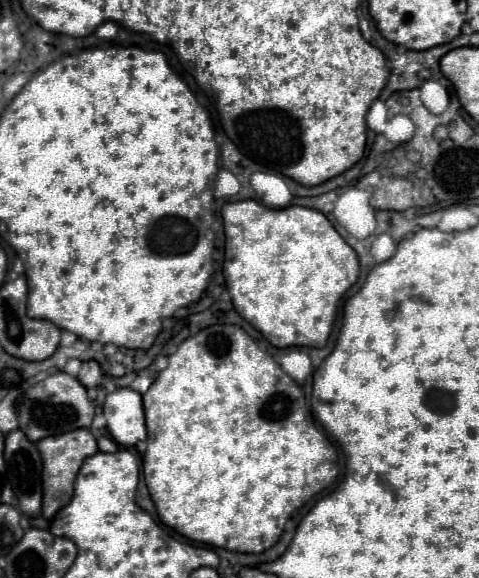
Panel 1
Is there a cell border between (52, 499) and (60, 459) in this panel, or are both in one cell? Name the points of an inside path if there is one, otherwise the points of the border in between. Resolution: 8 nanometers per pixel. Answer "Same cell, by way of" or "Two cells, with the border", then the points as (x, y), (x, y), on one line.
Same cell, by way of (67, 472)

